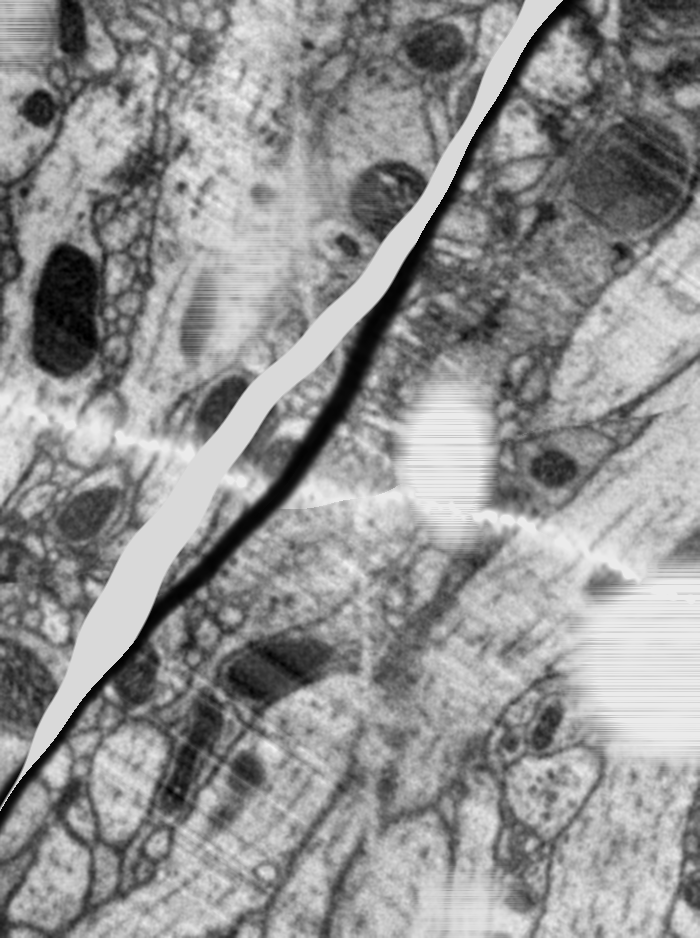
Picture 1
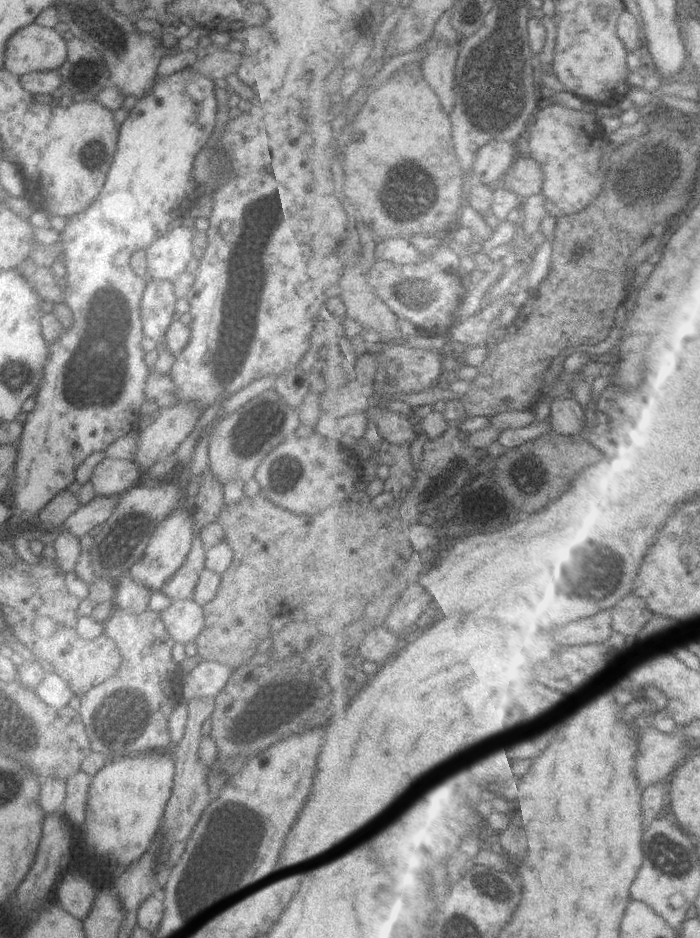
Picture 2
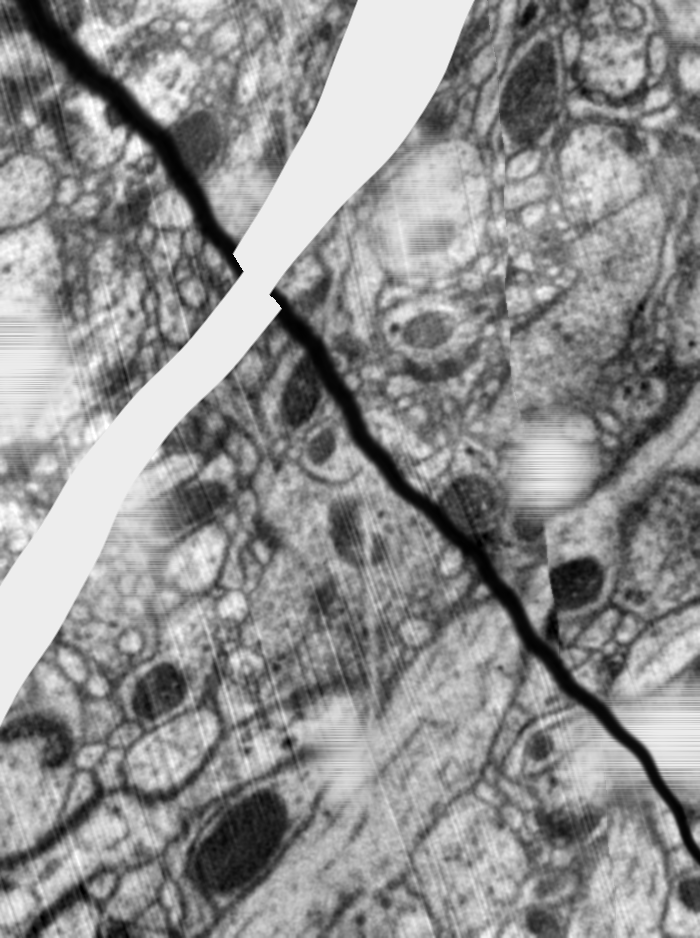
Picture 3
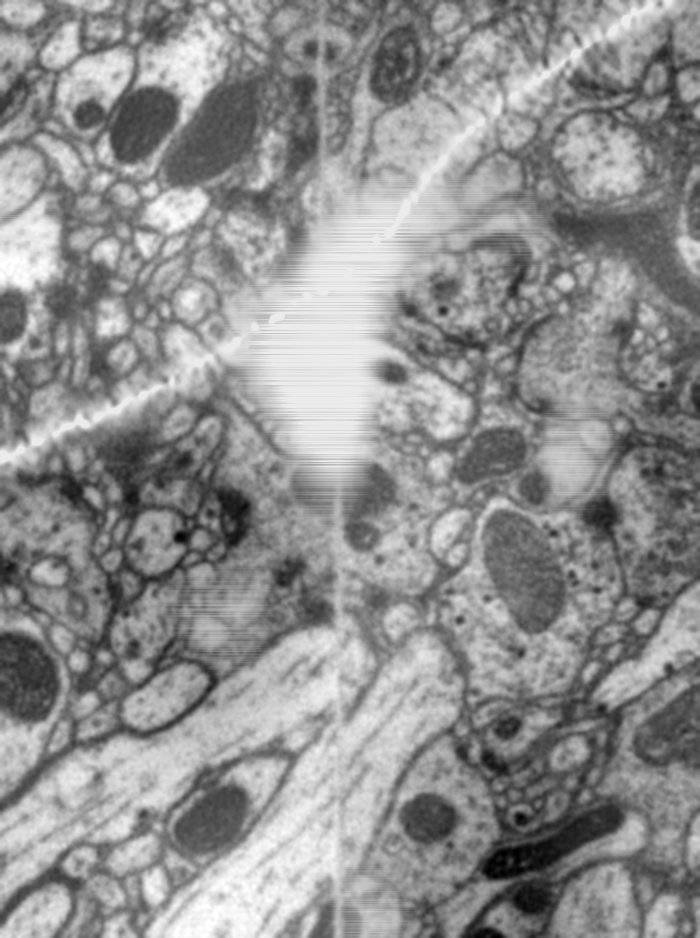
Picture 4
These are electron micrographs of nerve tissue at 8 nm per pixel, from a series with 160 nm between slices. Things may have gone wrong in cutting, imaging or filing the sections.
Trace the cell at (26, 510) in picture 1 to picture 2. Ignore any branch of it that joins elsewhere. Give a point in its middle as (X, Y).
(85, 519)

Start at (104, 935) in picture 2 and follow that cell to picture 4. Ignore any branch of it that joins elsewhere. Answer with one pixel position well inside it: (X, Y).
(133, 855)

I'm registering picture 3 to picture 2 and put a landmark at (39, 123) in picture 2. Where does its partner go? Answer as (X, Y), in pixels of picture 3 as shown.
(63, 81)

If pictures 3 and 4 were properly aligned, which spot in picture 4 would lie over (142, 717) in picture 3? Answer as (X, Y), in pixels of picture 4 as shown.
(113, 683)

